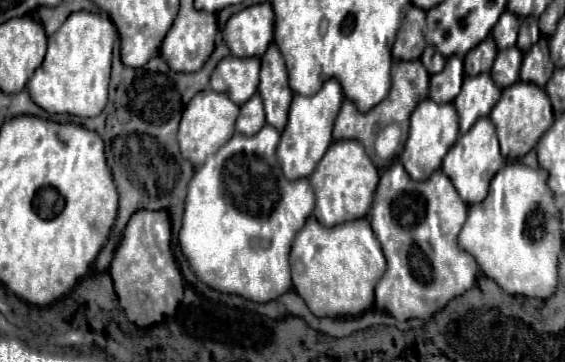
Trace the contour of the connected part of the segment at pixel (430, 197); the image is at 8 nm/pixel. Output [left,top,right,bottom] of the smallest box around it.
[369,161,479,321]

